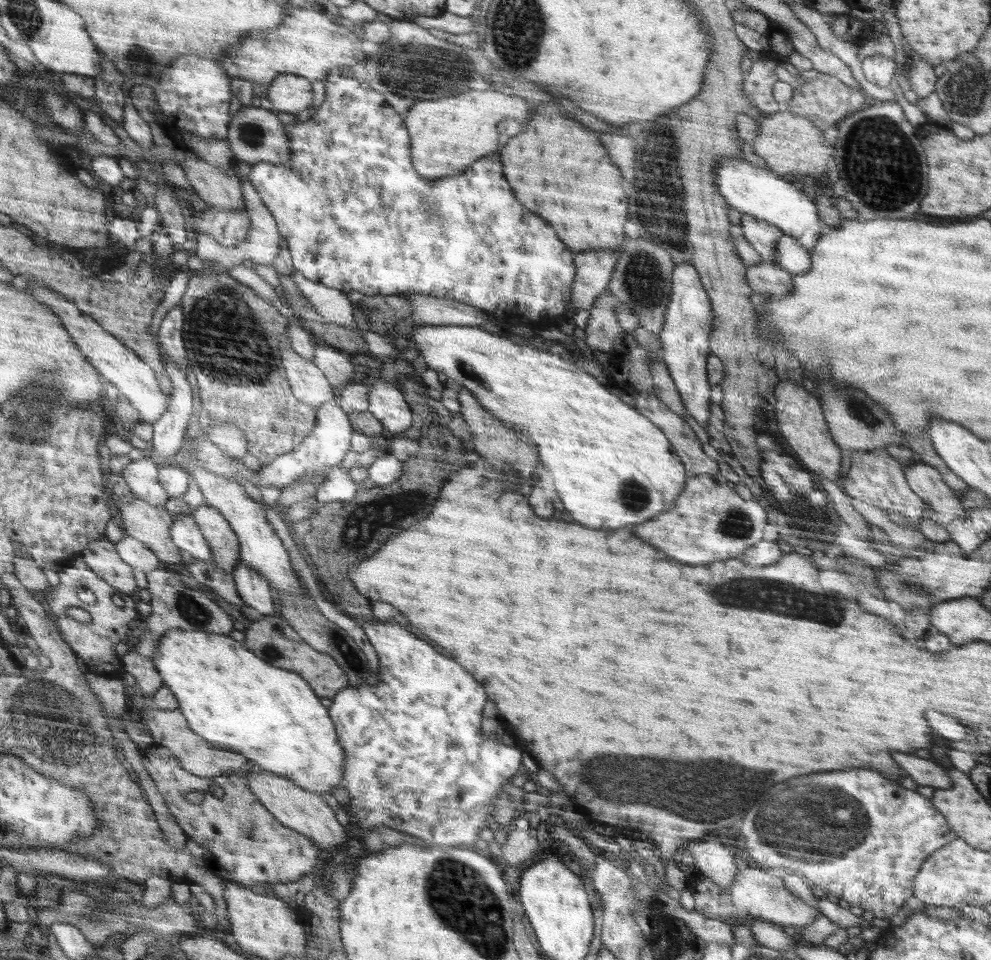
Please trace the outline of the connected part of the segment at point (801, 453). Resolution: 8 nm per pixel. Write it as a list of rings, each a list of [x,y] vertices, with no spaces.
[[[790,379],[781,380],[774,388],[774,411],[781,433],[795,454],[798,454],[800,462],[804,462],[808,470],[812,470],[816,475],[840,482],[844,478],[842,476],[844,449],[840,449],[838,442],[834,441],[833,431],[830,430],[817,392],[810,394],[800,383],[794,383]]]

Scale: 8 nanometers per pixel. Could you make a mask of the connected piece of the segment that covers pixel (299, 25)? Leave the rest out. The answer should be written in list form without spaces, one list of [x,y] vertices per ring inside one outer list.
[[[295,7],[286,12],[284,22],[272,30],[272,32],[250,32],[254,36],[248,38],[248,42],[244,42],[238,50],[234,50],[234,54],[230,58],[222,58],[222,64],[230,70],[228,72],[230,78],[242,78],[251,81],[257,89],[270,87],[274,80],[281,75],[294,74],[308,78],[311,82],[323,81],[330,76],[330,72],[334,68],[351,69],[358,63],[366,62],[367,54],[362,49],[363,40],[357,37],[350,24],[343,21],[335,21],[324,11],[314,12],[313,9],[306,10],[305,7]]]

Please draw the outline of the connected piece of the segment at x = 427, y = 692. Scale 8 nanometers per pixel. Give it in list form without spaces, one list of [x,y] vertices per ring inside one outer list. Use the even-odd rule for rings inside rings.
[[[386,620],[386,622],[366,622],[360,624],[362,628],[364,628],[364,633],[368,637],[370,644],[374,647],[376,654],[379,659],[379,674],[380,679],[372,683],[372,686],[368,684],[364,684],[358,687],[348,687],[346,690],[341,690],[340,693],[336,694],[336,696],[332,697],[332,705],[330,709],[330,714],[334,714],[334,722],[338,722],[338,734],[342,734],[342,742],[346,742],[346,750],[350,750],[350,766],[346,766],[346,762],[344,762],[344,775],[342,776],[342,787],[346,788],[349,792],[350,796],[350,809],[351,811],[347,811],[343,806],[342,808],[345,810],[346,814],[348,814],[349,818],[353,816],[357,818],[356,826],[358,829],[358,833],[366,831],[366,829],[372,829],[372,827],[376,827],[376,825],[386,825],[387,827],[392,827],[392,830],[400,831],[406,834],[410,834],[414,837],[417,837],[421,841],[425,841],[429,845],[436,847],[448,847],[448,846],[456,846],[456,844],[472,844],[472,842],[476,842],[478,840],[478,836],[480,836],[480,830],[486,827],[486,820],[488,820],[488,804],[498,796],[498,792],[502,790],[502,784],[506,784],[516,772],[518,772],[518,768],[522,766],[522,752],[518,750],[518,748],[512,748],[512,746],[504,746],[504,744],[498,744],[498,742],[494,742],[492,738],[486,738],[486,736],[482,736],[482,732],[480,732],[480,724],[482,724],[482,710],[484,710],[484,704],[486,704],[486,700],[488,700],[488,696],[486,696],[486,692],[484,692],[484,688],[472,678],[472,674],[470,672],[466,672],[460,664],[456,664],[452,658],[448,658],[448,656],[444,656],[444,654],[440,654],[438,650],[434,650],[426,640],[420,640],[418,636],[414,636],[412,632],[408,632],[406,628],[402,628],[396,620]]]

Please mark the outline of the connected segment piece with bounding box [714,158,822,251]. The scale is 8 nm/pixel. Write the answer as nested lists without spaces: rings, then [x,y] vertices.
[[[722,158],[714,170],[715,182],[730,208],[776,225],[782,232],[795,238],[807,251],[812,250],[822,237],[822,222],[818,218],[817,204],[804,191],[786,182],[780,175],[760,166],[752,166],[740,158]]]

